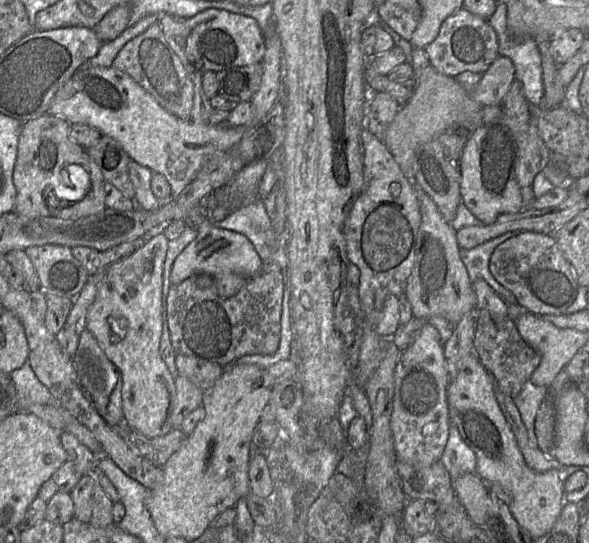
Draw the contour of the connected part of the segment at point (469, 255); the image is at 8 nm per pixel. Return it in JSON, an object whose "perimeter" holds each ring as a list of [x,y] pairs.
{"perimeter":[[[507,232],[494,237],[472,249],[460,249],[460,258],[464,263],[472,283],[477,279],[485,280],[507,303],[517,303],[515,296],[492,275],[489,261],[495,248],[519,232]]]}

